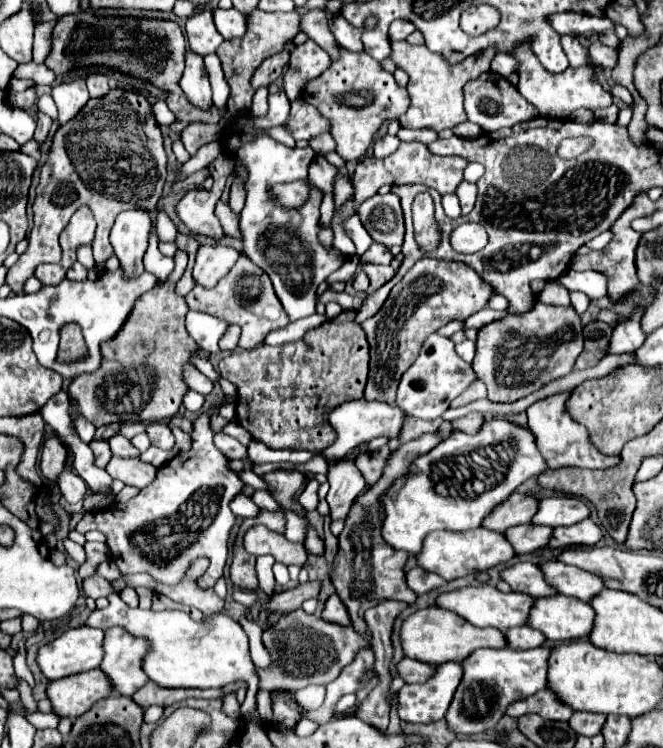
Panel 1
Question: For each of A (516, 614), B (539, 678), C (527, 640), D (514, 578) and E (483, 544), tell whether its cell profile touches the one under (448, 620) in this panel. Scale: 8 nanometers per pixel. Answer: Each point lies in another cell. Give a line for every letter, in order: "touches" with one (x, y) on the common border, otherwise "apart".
A: touches (467, 620)
B: touches (481, 648)
C: touches (506, 639)
D: apart
E: apart

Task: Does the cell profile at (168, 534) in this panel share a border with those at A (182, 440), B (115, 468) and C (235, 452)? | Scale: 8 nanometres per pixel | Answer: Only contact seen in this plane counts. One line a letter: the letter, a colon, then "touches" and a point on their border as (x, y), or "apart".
A: touches (188, 449)
B: touches (151, 482)
C: touches (219, 448)

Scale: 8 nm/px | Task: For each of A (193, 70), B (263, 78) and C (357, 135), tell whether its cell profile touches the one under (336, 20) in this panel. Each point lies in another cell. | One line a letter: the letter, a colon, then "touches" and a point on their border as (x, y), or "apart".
A: apart
B: apart
C: touches (348, 50)

